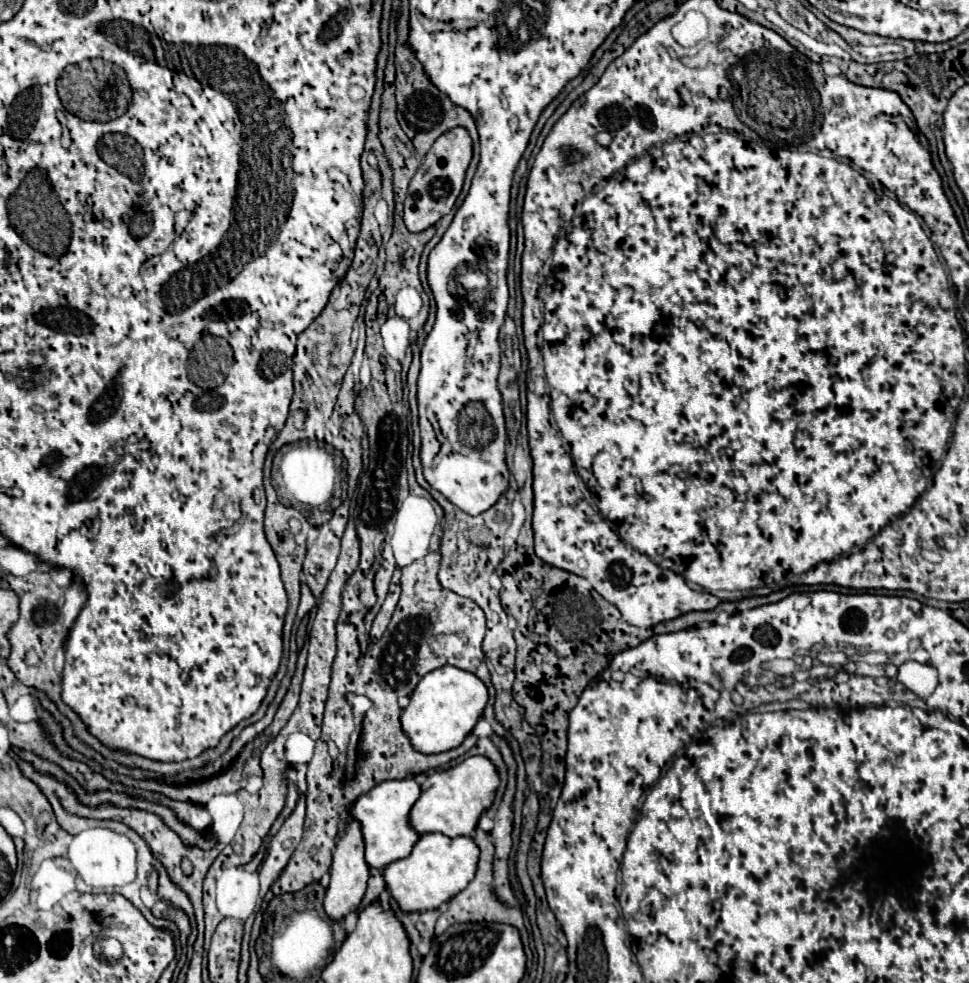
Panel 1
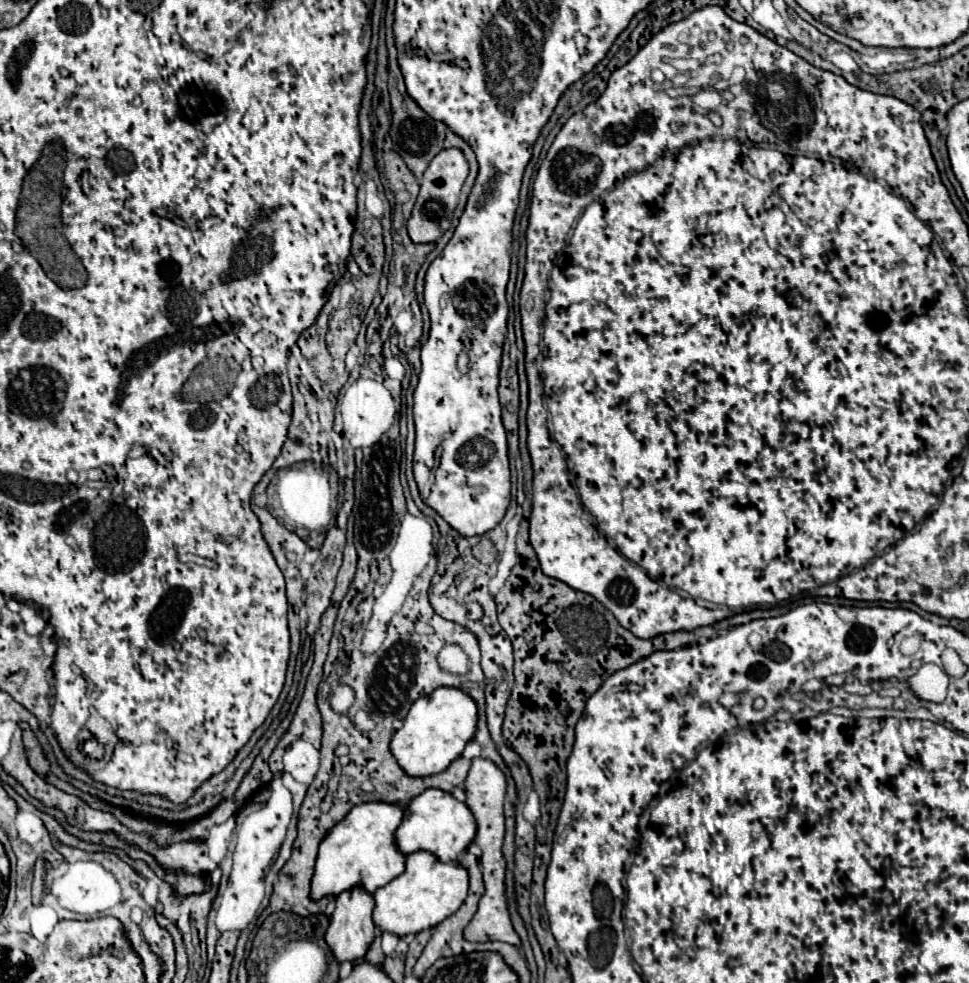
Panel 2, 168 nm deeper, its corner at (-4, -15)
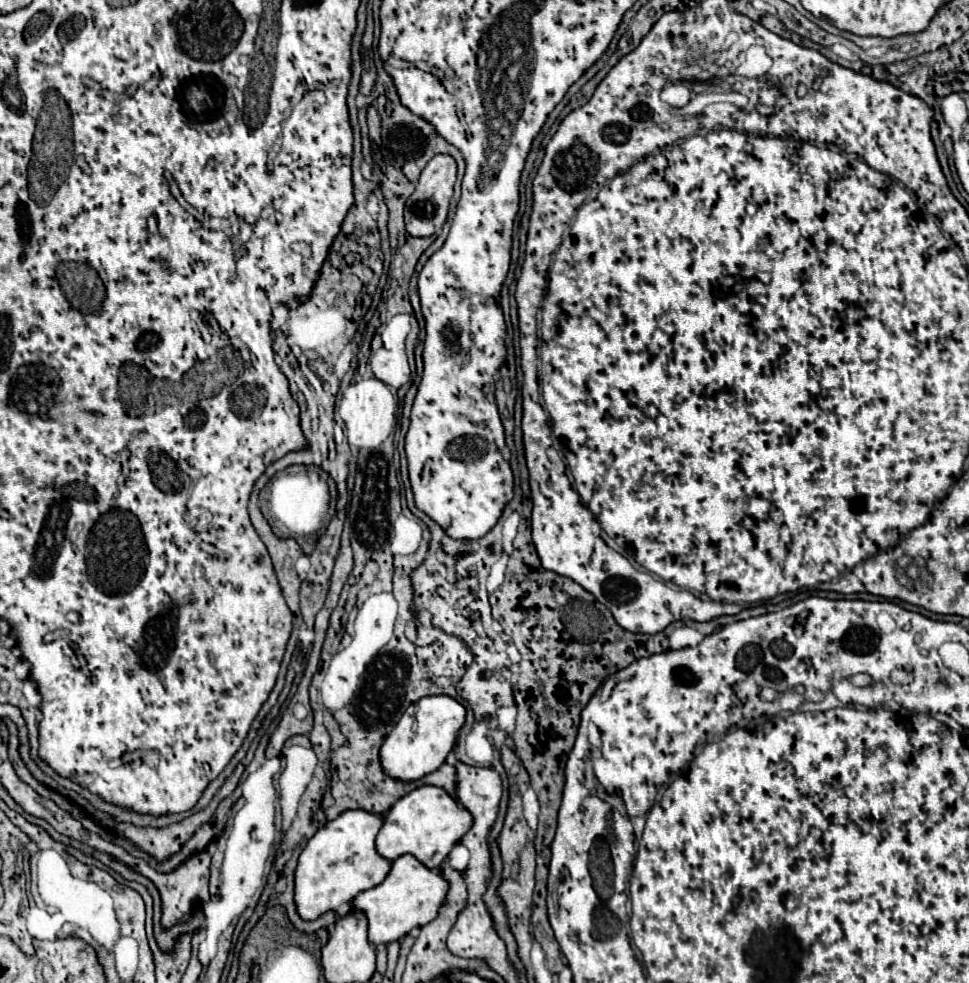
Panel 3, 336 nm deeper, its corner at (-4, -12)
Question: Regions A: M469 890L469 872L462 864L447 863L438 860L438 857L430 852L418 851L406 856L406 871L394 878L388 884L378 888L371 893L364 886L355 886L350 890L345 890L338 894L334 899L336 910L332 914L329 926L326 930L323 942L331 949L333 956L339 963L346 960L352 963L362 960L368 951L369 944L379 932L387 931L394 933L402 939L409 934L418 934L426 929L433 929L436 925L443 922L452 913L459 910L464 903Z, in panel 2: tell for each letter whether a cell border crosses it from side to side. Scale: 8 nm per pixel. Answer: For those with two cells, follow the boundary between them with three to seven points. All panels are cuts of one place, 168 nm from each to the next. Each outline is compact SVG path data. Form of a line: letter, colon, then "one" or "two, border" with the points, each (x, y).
A: two, border (373, 893), (372, 919), (378, 932)

